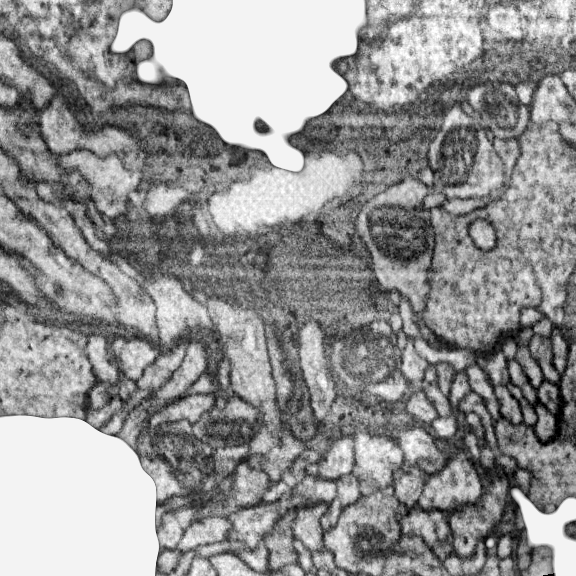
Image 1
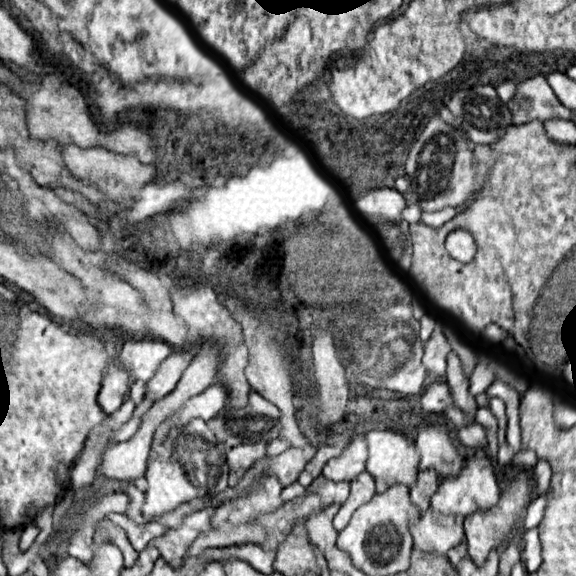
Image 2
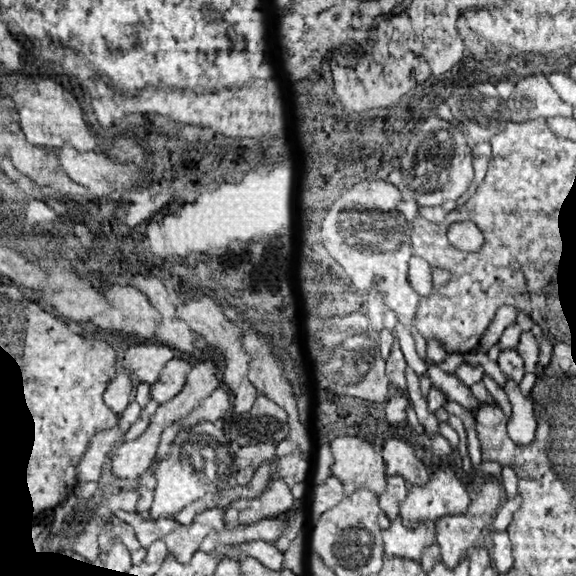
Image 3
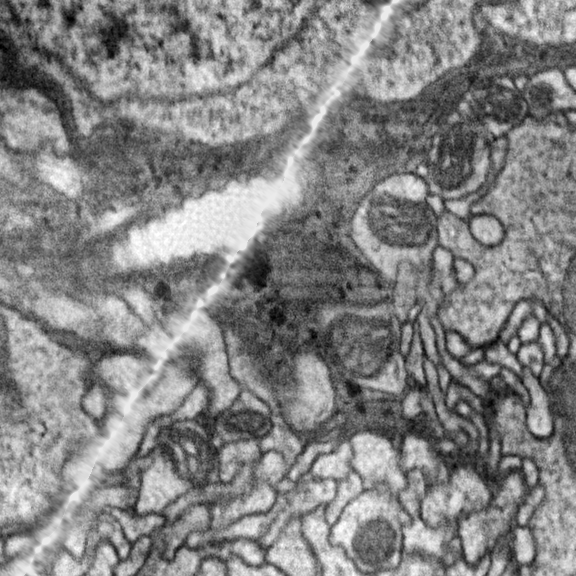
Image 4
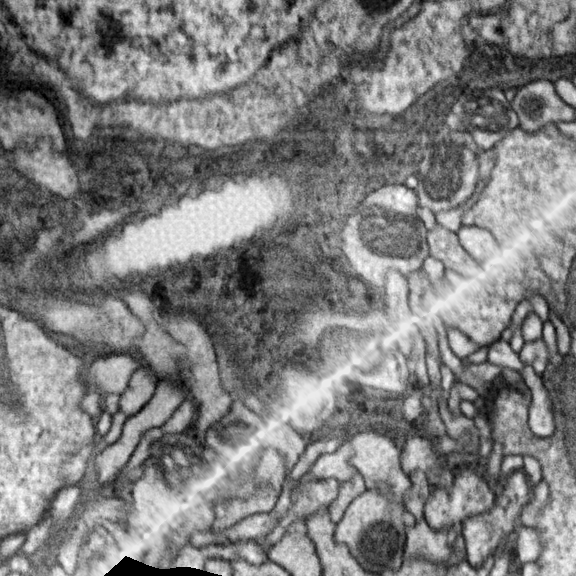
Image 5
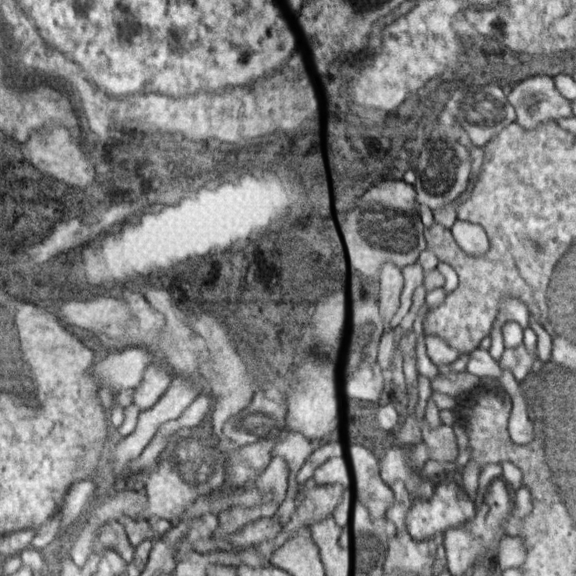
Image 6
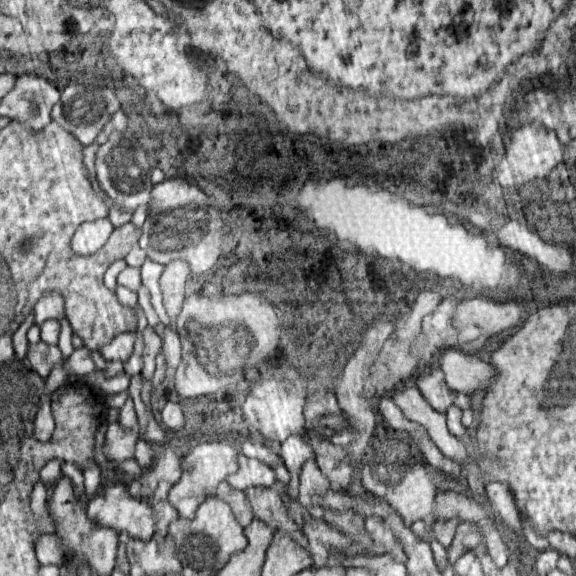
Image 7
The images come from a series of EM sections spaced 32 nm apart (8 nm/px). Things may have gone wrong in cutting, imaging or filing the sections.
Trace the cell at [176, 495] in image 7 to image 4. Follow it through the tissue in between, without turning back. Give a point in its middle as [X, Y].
[375, 459]

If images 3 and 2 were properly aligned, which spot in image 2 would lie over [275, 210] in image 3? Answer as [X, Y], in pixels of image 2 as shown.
[276, 203]

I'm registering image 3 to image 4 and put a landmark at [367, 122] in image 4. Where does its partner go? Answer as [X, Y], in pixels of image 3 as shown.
[339, 130]

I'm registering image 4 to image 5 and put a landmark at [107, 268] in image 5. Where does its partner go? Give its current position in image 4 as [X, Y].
[110, 267]

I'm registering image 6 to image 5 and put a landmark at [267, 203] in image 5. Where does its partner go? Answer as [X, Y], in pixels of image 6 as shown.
[281, 196]

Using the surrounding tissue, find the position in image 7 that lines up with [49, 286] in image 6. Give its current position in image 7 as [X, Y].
[535, 287]

